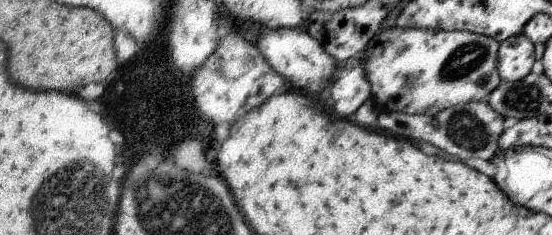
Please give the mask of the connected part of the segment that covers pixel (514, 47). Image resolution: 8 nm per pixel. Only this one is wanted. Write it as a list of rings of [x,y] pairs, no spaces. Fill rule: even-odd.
[[[523,33],[499,42],[499,73],[503,80],[520,81],[532,70],[536,61],[534,43]]]

